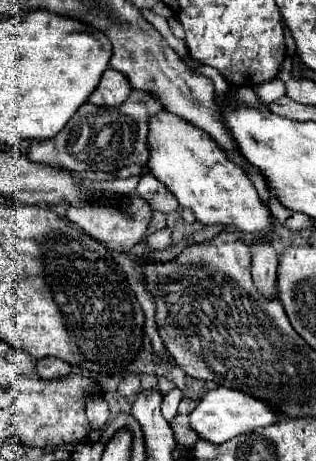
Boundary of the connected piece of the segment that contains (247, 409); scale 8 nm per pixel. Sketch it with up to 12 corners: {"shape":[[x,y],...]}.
{"shape":[[226,386],[190,414],[198,436],[222,444],[280,420],[276,406]]}

